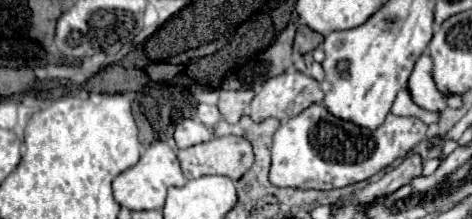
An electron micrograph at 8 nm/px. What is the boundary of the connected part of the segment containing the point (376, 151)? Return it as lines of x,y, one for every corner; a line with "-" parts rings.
314,103
300,115
282,123
274,133
270,181
276,187
324,191
346,187
376,175
398,157
406,157
424,137
426,125
414,117
396,117
388,113
376,131
368,131
366,127
356,127
356,123
336,119
324,105

